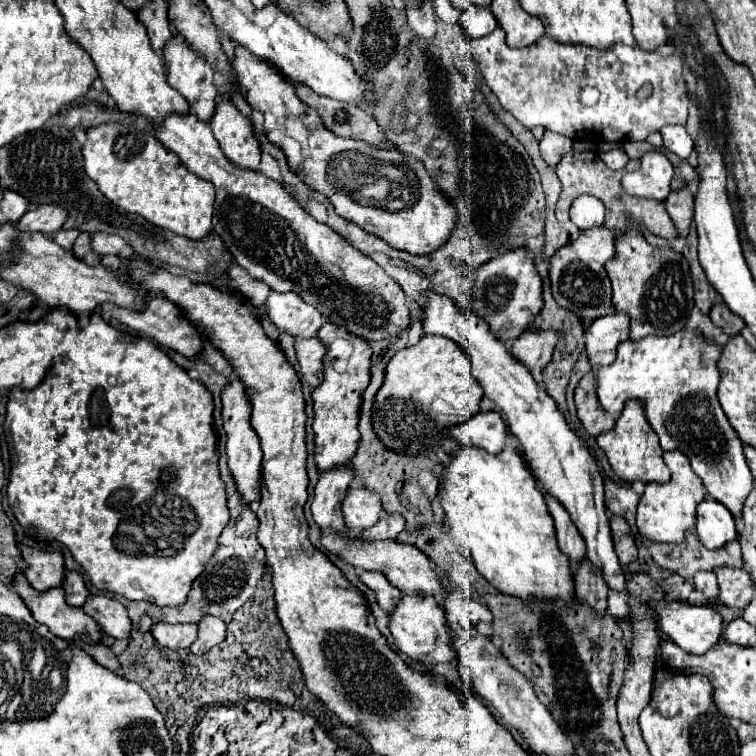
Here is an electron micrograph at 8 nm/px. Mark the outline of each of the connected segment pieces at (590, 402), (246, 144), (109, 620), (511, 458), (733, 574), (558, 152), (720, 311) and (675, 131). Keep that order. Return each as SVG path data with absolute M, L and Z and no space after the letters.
M589 371L575 387L575 407L577 417L581 419L585 431L597 437L603 431L611 431L615 427L615 419L599 407L599 399L595 395L595 373Z
M219 95L217 105L215 105L215 113L211 117L211 131L215 135L215 139L219 141L225 157L245 169L257 169L259 167L259 159L261 159L261 149L259 149L259 141L253 133L253 123L247 115L243 115L237 105L233 103L231 95Z
M89 597L83 611L87 615L91 615L107 635L115 637L115 639L127 639L131 635L131 619L127 615L127 609L123 607L123 603L111 599L111 597Z
M495 411L475 413L467 423L451 427L449 435L455 437L457 441L469 445L469 447L461 449L459 455L451 457L451 461L445 465L445 471L441 475L443 485L445 485L441 491L441 507L447 513L447 529L453 535L453 539L459 545L469 549L479 573L497 591L515 595L515 599L563 601L563 603L559 603L559 607L573 603L575 589L573 589L571 563L567 563L567 557L557 547L553 519L545 505L545 497L539 491L537 479L525 467L525 461L519 457L519 453L511 447L505 447L507 425L501 419L501 415Z
M723 565L723 567L715 567L713 573L717 575L719 589L721 589L719 601L727 607L743 611L751 603L753 591L755 591L755 585L751 583L751 577L747 575L747 571Z
M545 131L545 135L539 141L539 145L541 145L541 157L553 167L553 165L557 165L559 157L565 155L571 149L571 139L565 137L565 135L557 135L557 133Z
M719 303L719 305L713 305L711 309L711 321L715 327L719 327L723 333L727 335L739 335L741 329L745 327L743 319L739 319L739 315L735 315L725 303Z
M667 125L661 129L663 135L663 145L673 151L679 159L687 159L693 151L693 139L689 137L687 129L681 125Z

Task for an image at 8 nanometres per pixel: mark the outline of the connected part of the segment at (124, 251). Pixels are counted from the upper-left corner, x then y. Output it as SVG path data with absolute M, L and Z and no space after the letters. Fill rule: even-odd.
M93 233L91 245L95 253L99 255L121 255L121 257L133 257L135 251L131 245L127 245L125 239L111 233Z

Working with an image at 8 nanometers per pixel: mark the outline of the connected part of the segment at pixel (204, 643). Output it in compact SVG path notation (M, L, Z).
M205 615L199 621L199 635L195 639L195 643L189 647L189 651L193 655L203 655L207 653L211 647L219 645L225 639L225 621L213 615Z

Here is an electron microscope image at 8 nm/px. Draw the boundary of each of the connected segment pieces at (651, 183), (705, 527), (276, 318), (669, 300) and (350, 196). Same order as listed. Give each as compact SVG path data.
M649 151L641 157L641 169L623 175L623 189L631 195L649 197L657 201L665 201L669 195L669 183L673 179L671 161L659 153Z
M705 499L703 503L699 503L695 531L697 531L699 541L707 549L723 547L723 545L713 545L713 543L729 543L737 537L733 515L721 503L715 503L713 499Z
M271 291L267 297L267 313L279 331L287 331L293 337L313 337L323 325L319 311L295 293Z
M631 227L617 235L615 257L605 267L613 285L613 307L631 317L631 339L645 335L671 335L687 325L695 305L687 259L671 247L651 247L641 231Z
M243 47L235 49L233 69L239 83L247 89L247 103L265 117L263 131L267 139L281 147L289 169L297 173L311 191L317 191L331 201L339 217L381 237L391 247L415 255L429 255L449 239L451 229L457 223L455 207L443 197L419 159L405 155L399 149L391 149L393 145L385 139L369 111L355 107L355 103L319 97L305 85L293 85L281 71Z

